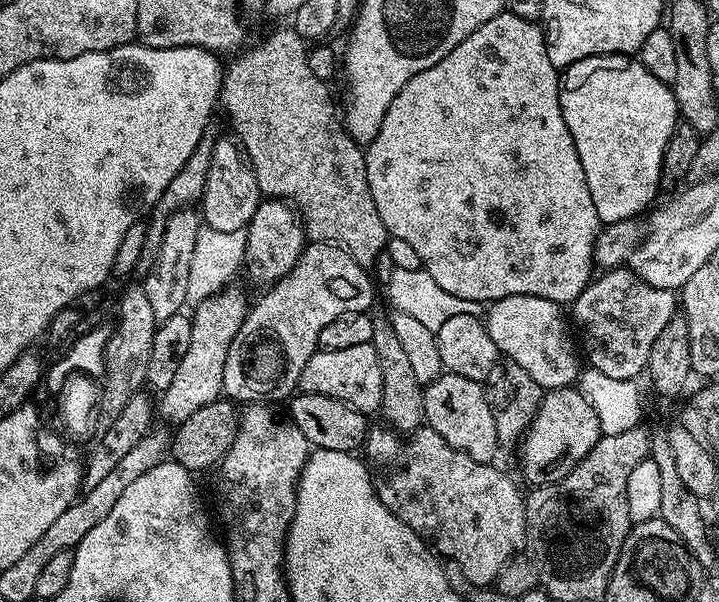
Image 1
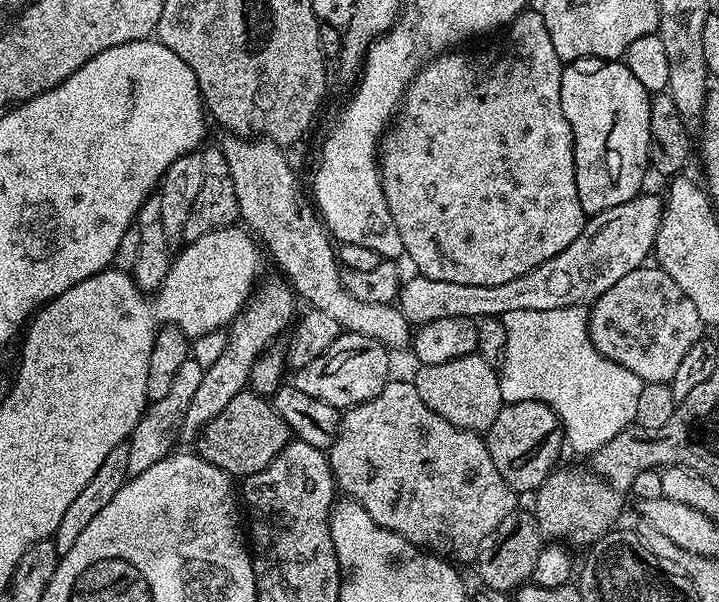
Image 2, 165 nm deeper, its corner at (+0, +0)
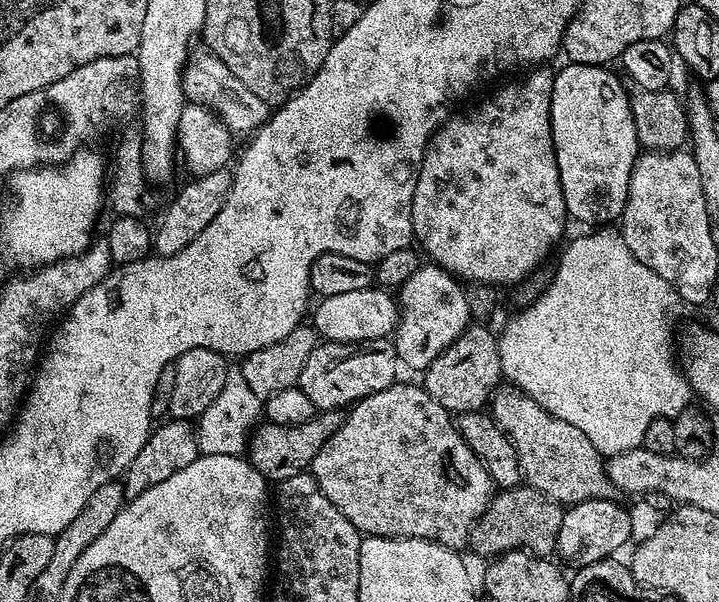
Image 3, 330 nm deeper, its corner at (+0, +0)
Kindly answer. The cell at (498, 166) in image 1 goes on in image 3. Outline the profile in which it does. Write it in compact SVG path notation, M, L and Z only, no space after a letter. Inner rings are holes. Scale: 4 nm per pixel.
M536 66L529 72L532 72L529 76L513 84L502 85L473 112L456 116L441 128L439 125L433 131L418 165L412 195L415 243L427 259L429 256L440 267L437 269L464 282L472 280L468 282L489 286L516 284L543 262L544 255L556 243L559 245L565 239L564 223L569 223L570 217L552 149L550 102L554 72L548 66Z

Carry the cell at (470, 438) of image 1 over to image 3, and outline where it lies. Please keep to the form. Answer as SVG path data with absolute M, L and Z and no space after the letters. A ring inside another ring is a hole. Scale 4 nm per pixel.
M476 322L464 329L463 334L430 366L423 369L422 386L449 414L463 414L483 409L491 401L502 380L500 346L497 333Z

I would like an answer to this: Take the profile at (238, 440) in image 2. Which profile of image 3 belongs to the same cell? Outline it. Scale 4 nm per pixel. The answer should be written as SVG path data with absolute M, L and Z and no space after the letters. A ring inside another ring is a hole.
M329 408L302 425L257 423L247 443L247 459L252 467L257 468L269 481L279 482L297 476L311 465L318 450L322 450L324 443L339 430L345 415L345 409Z

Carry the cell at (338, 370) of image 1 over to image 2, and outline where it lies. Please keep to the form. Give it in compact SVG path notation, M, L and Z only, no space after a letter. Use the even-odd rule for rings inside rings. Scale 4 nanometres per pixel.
M344 332L333 342L330 350L318 354L314 362L306 362L306 366L295 369L293 376L296 377L293 380L291 377L290 384L302 390L302 394L310 394L310 398L322 398L322 402L330 402L330 406L347 410L382 394L390 379L388 356L389 349L374 338Z

